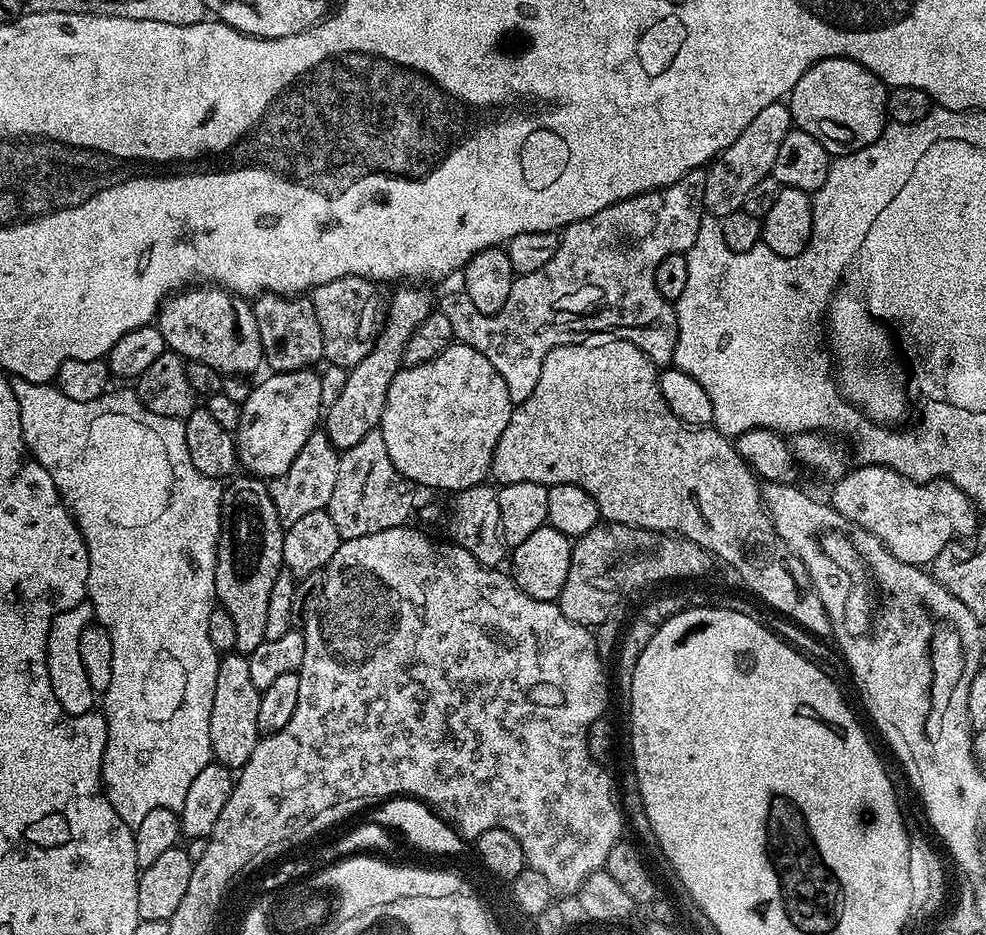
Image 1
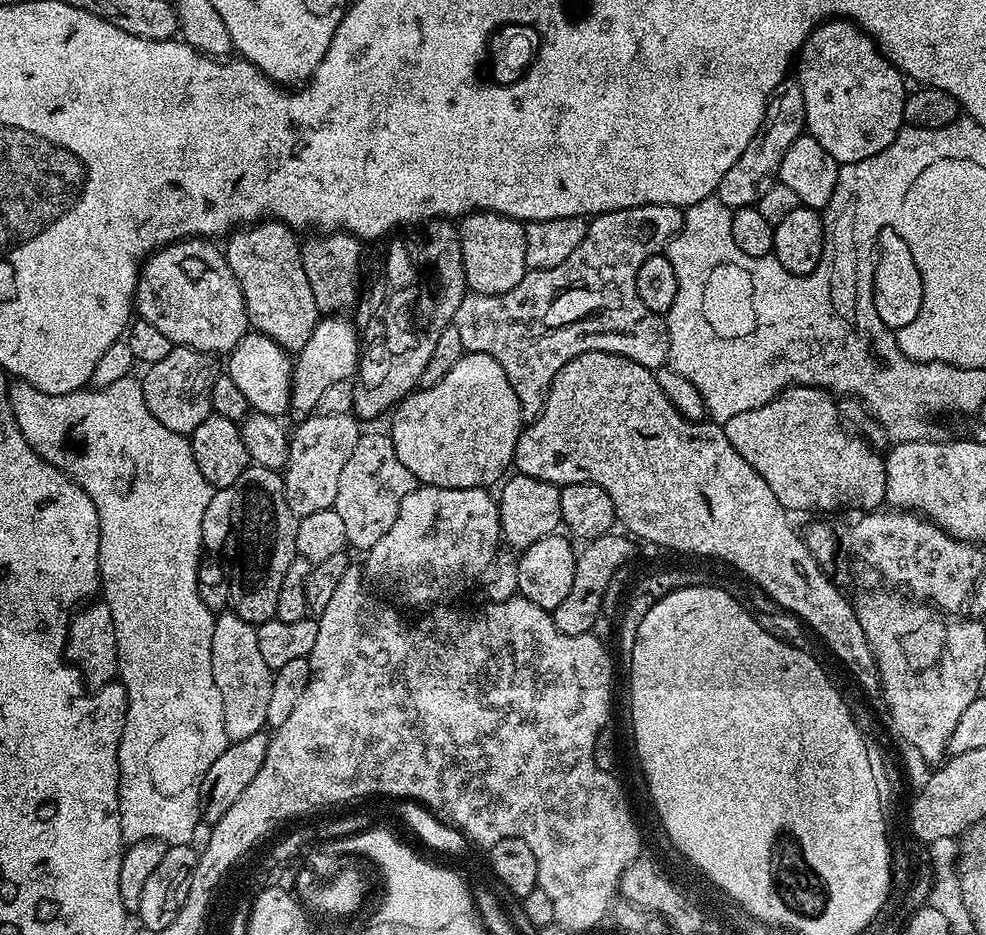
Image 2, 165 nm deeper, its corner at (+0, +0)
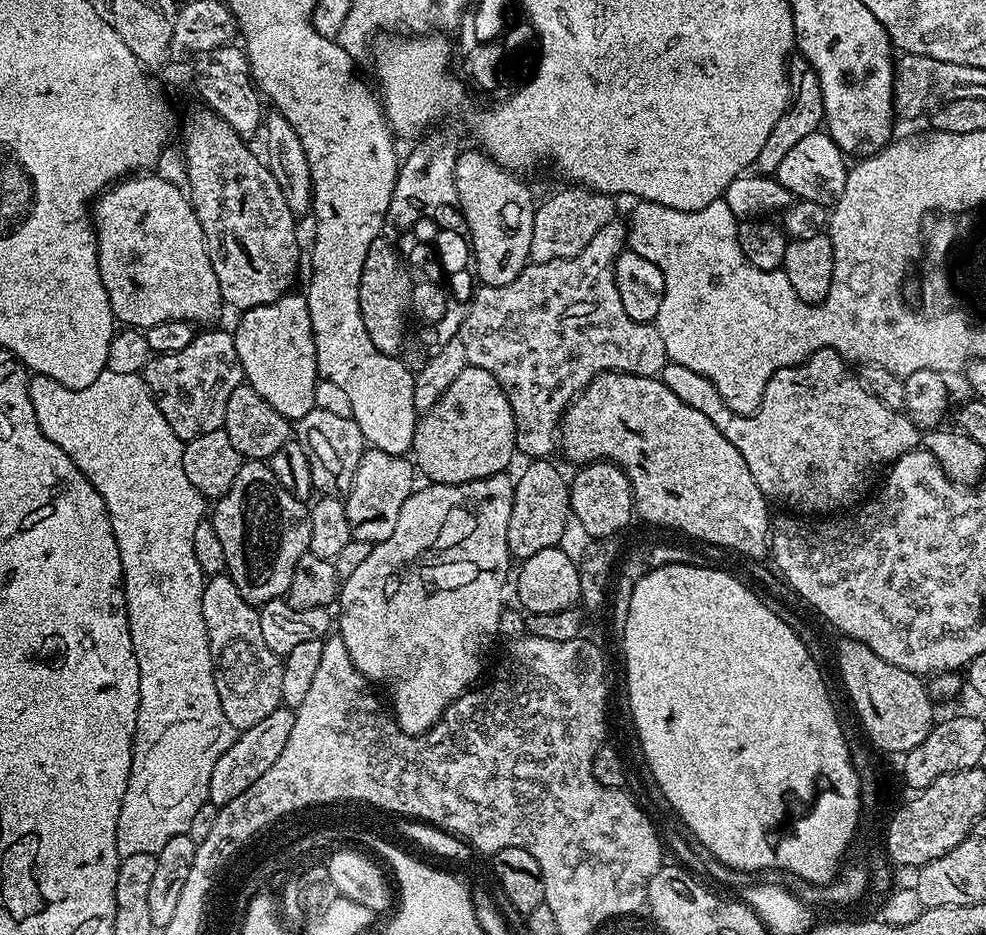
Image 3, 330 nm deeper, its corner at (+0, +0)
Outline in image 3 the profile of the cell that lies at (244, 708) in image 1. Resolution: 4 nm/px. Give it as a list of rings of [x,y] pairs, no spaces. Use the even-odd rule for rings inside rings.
[[[221,574],[211,577],[204,585],[202,618],[206,618],[218,698],[222,702],[222,710],[226,710],[226,718],[230,718],[238,730],[258,726],[262,718],[274,714],[274,710],[281,707],[284,666],[281,657],[276,656],[262,639],[257,605],[248,604],[246,598],[238,594],[238,586],[234,586],[226,574]]]

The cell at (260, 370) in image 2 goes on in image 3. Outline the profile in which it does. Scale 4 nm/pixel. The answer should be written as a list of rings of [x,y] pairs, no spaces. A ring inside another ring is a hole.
[[[289,292],[274,304],[245,309],[239,316],[241,318],[232,333],[235,338],[235,350],[238,351],[239,361],[242,362],[245,381],[290,422],[300,420],[316,405],[314,390],[319,380],[313,324],[310,322],[307,297],[303,293]]]

